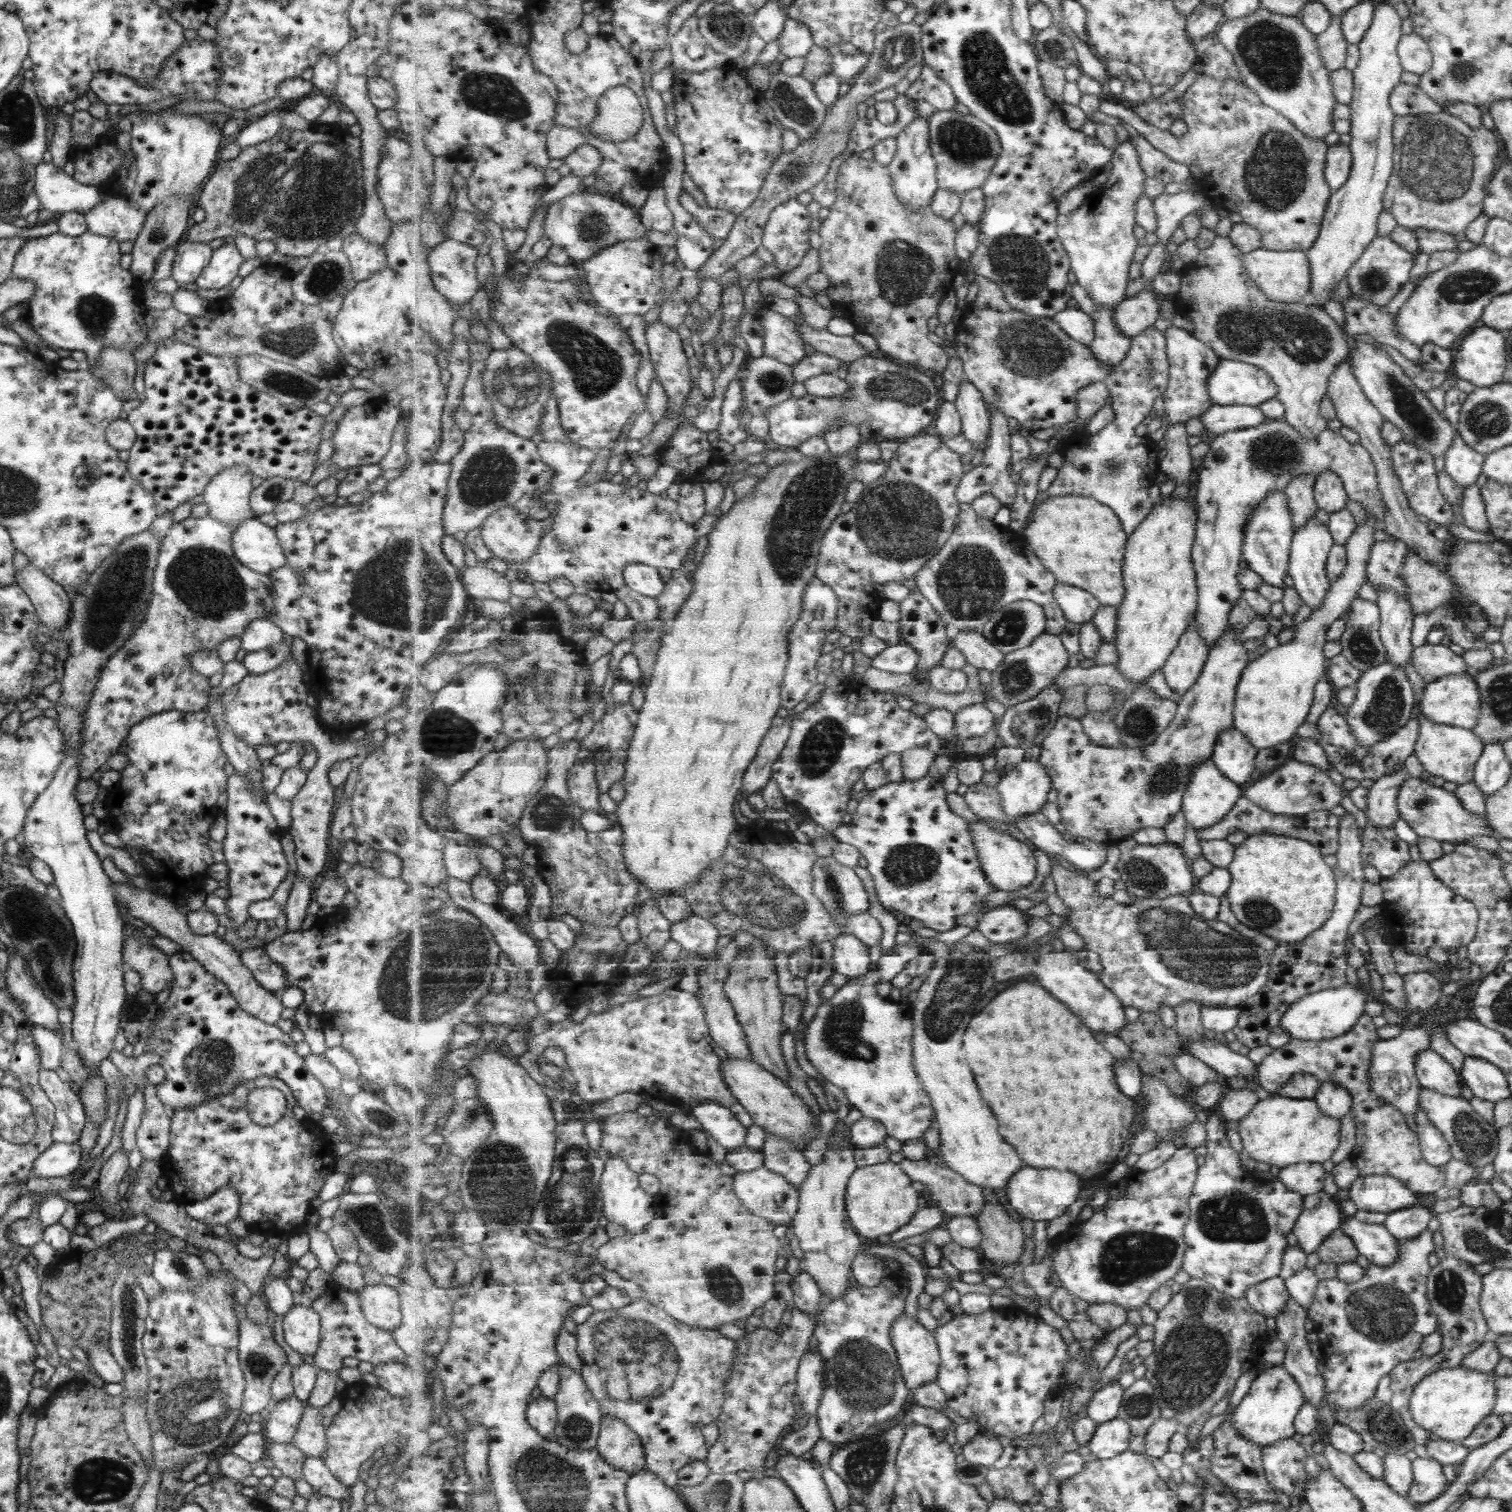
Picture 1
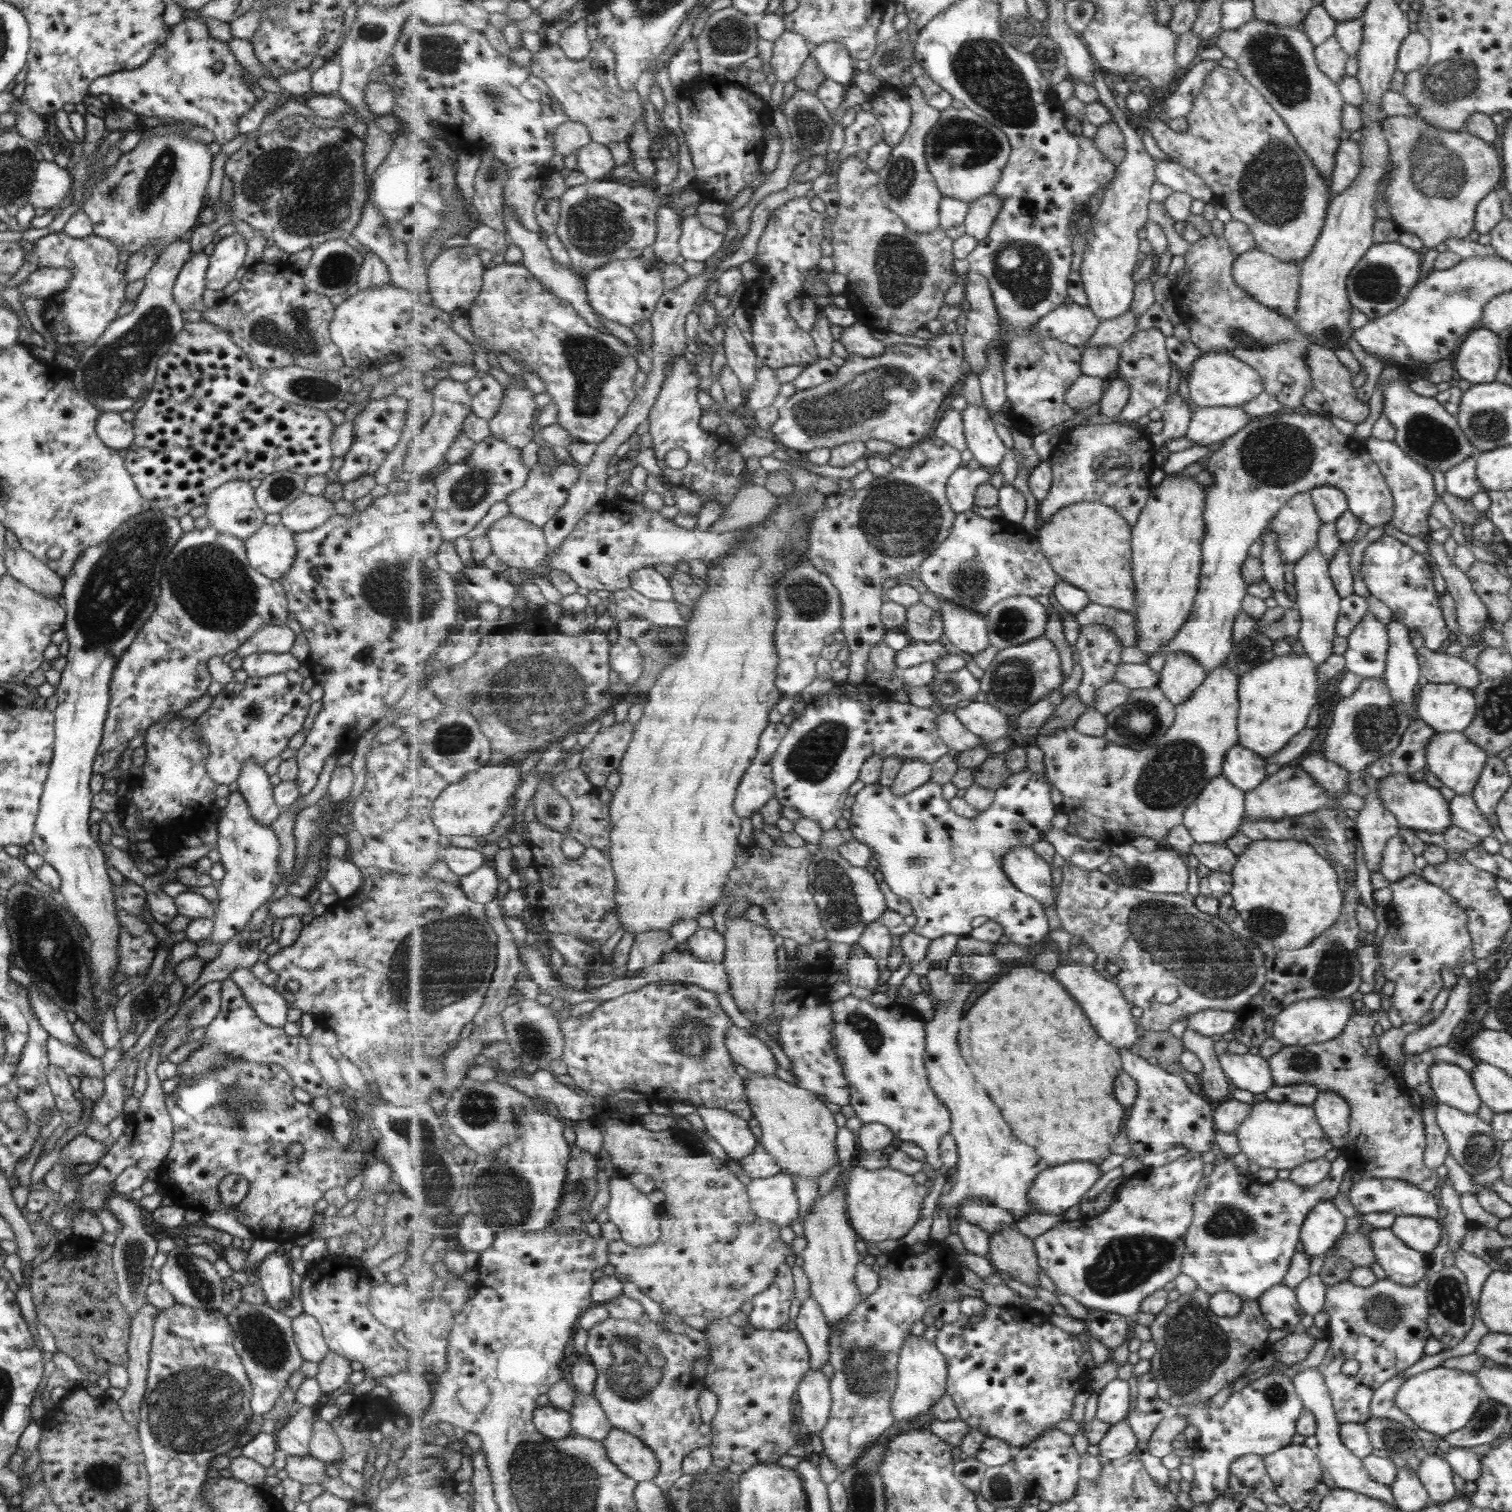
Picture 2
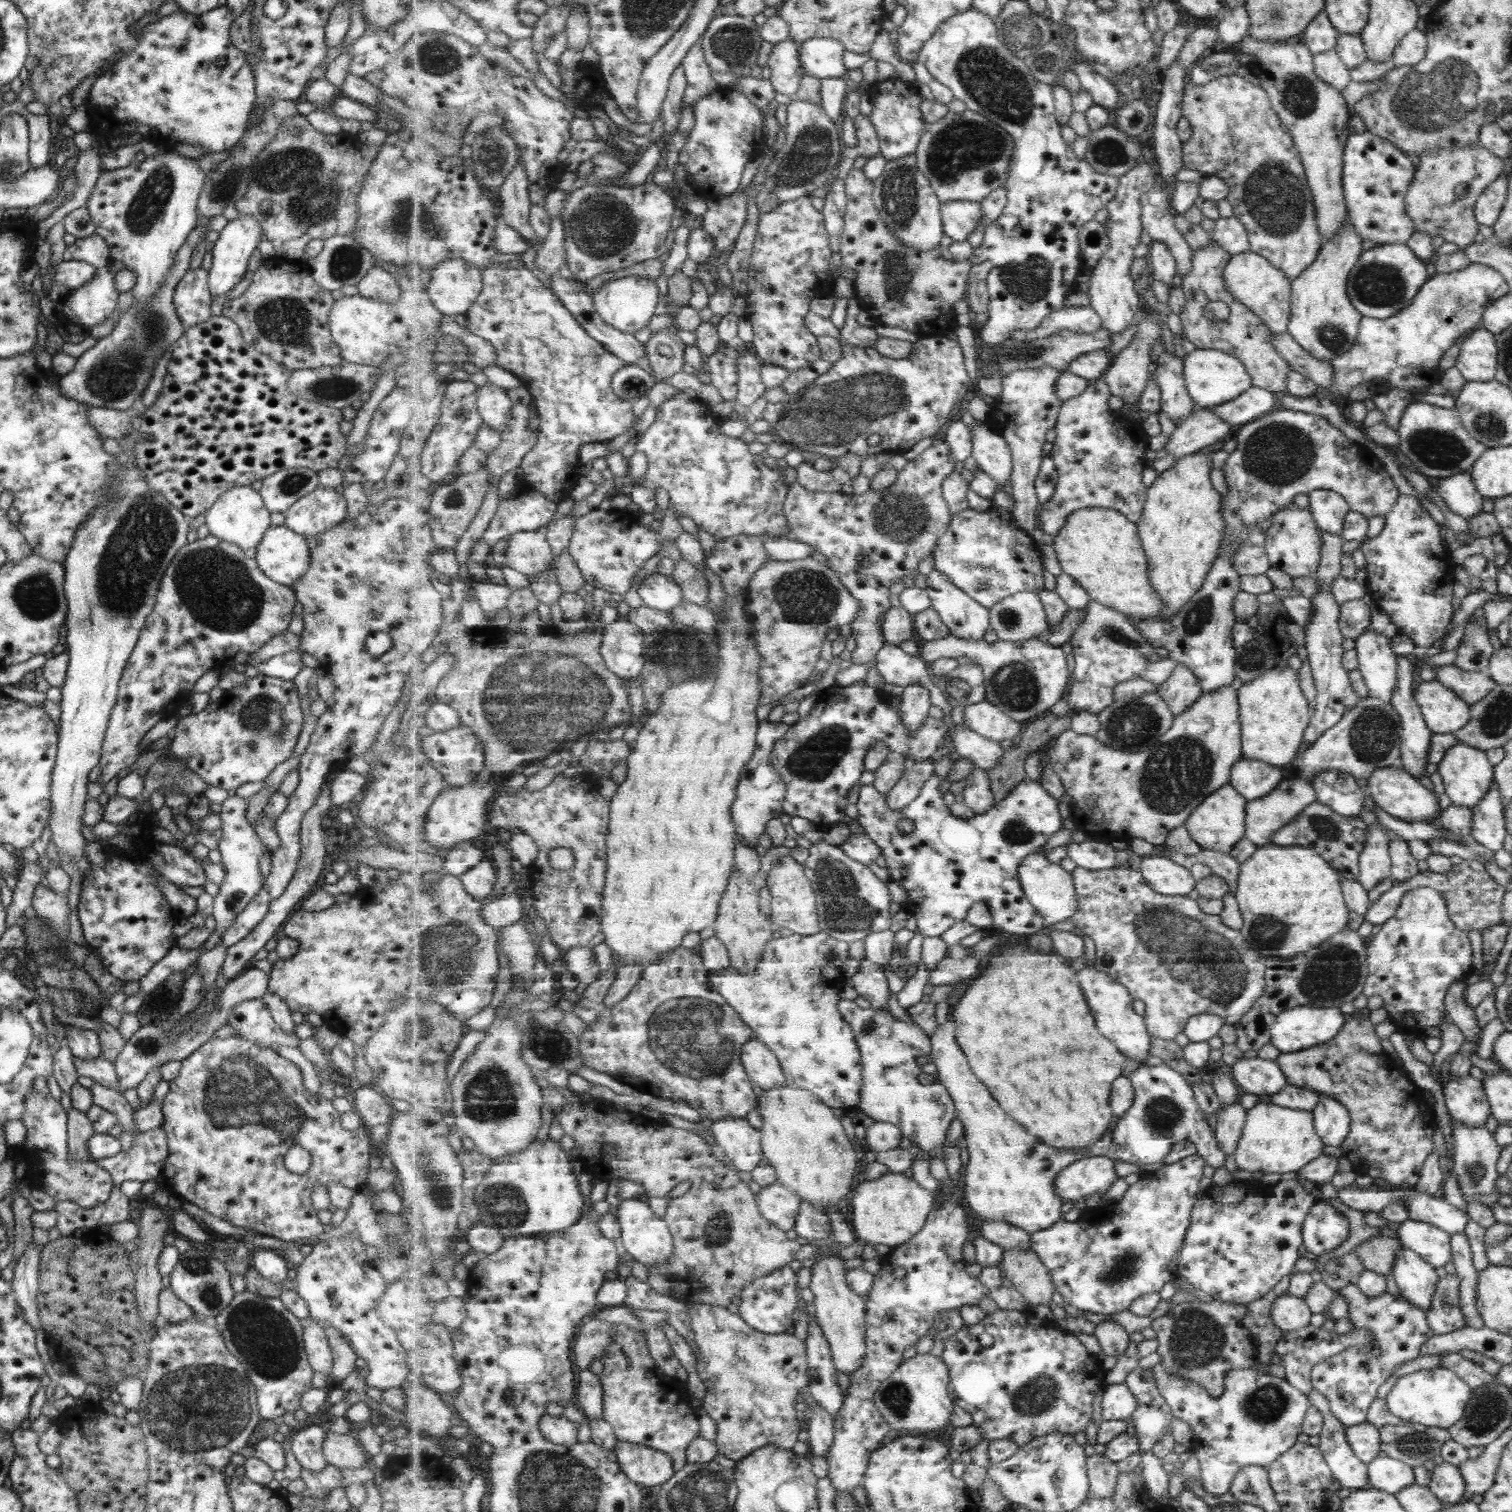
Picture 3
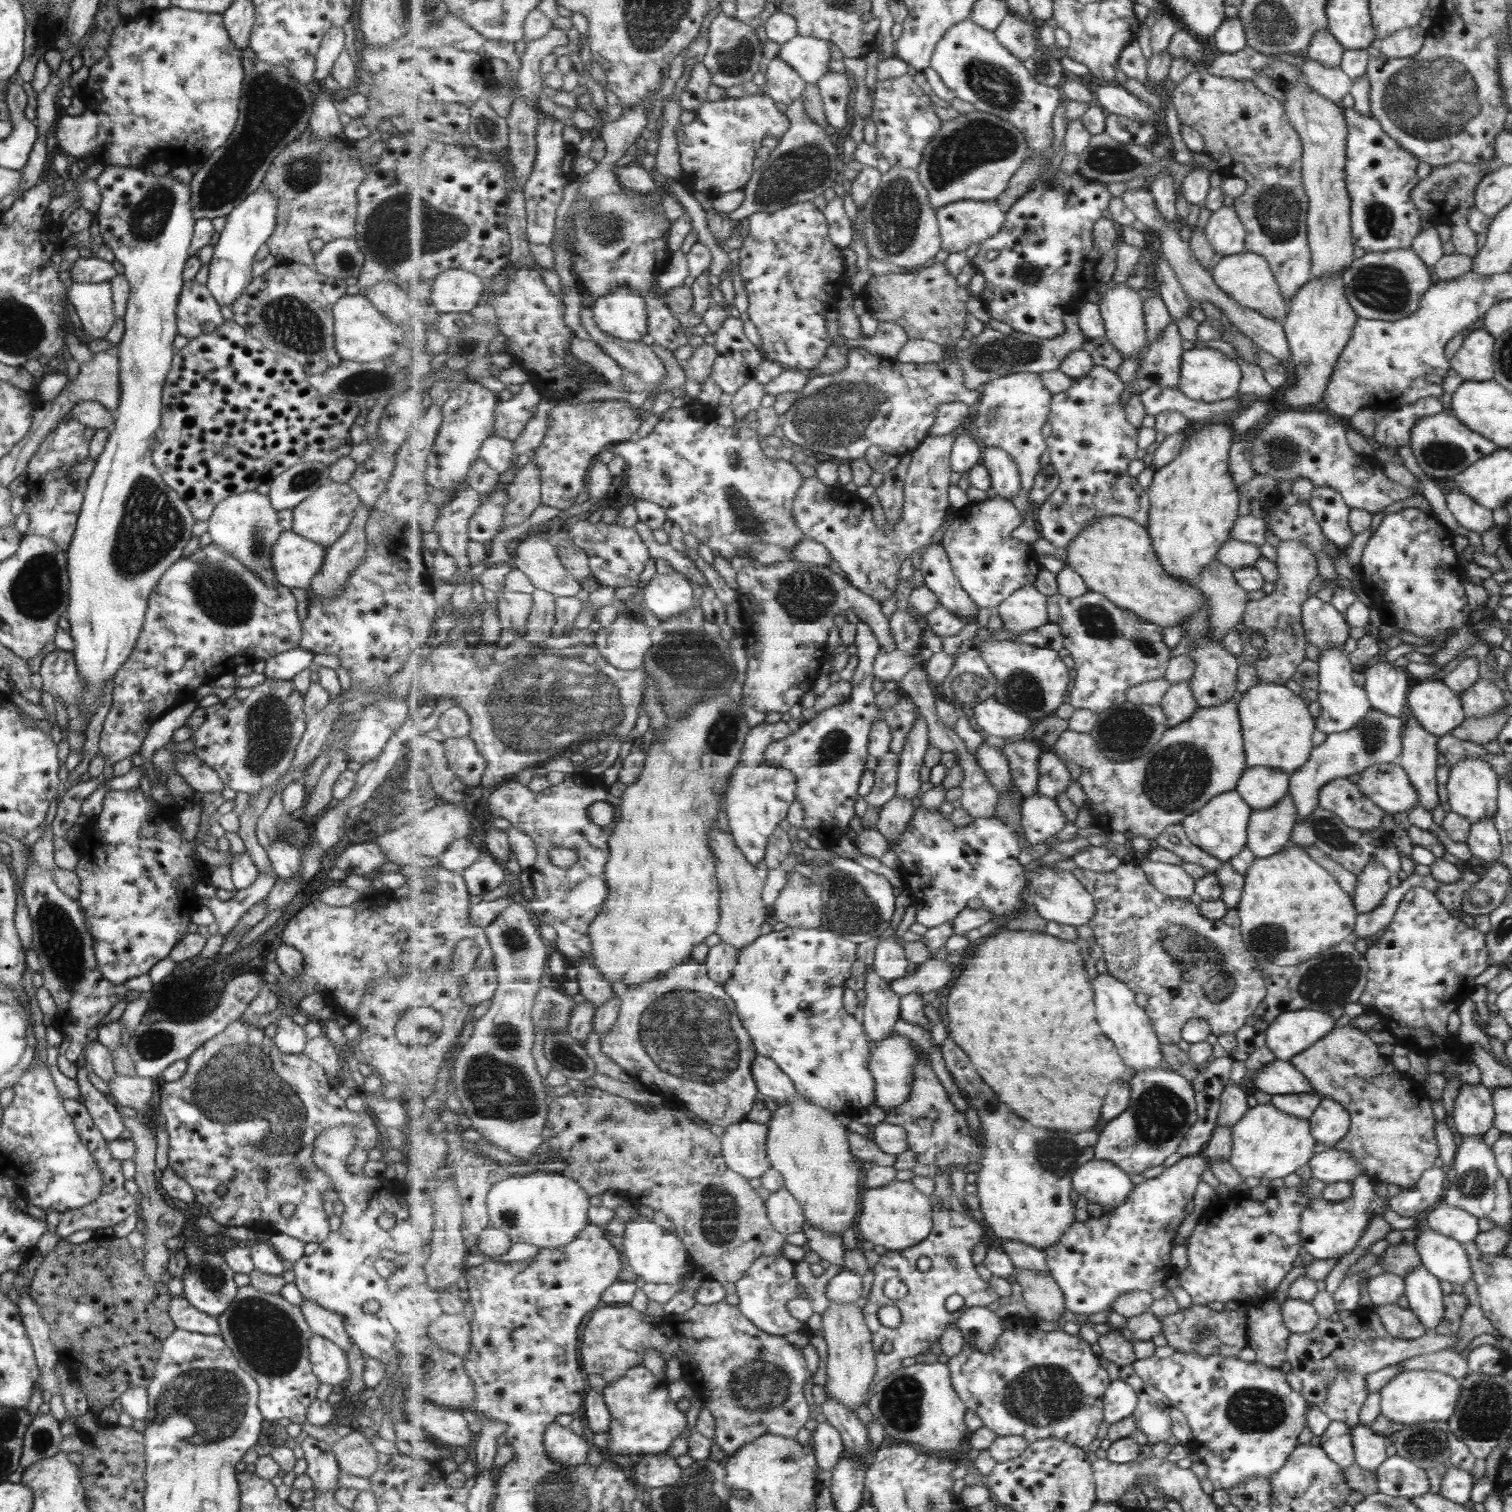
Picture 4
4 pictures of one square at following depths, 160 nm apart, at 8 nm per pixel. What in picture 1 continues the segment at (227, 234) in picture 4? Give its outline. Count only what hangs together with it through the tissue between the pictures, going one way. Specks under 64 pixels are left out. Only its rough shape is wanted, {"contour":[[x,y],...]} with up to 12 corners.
{"contour":[[230,240],[212,250],[197,288],[219,290],[237,277],[243,258]]}

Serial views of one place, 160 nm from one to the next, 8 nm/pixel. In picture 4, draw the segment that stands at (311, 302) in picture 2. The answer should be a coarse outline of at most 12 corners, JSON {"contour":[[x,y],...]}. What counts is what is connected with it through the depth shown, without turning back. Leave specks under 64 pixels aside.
{"contour":[[282,262],[232,321],[305,375],[340,362],[332,307],[348,283]]}

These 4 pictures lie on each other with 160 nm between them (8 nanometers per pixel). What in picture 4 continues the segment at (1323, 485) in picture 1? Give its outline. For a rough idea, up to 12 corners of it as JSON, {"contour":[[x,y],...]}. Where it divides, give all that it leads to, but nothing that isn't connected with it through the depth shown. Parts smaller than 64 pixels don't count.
{"contour":[[1314,486],[1309,508],[1337,548],[1354,537],[1349,508],[1338,492]]}

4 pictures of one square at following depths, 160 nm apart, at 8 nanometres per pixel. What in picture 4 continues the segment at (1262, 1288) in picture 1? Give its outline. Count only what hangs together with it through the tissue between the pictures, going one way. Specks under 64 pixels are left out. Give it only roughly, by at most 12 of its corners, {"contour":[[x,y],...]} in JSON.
{"contour":[[1286,1298],[1280,1304],[1283,1327],[1311,1332],[1319,1315],[1309,1303]]}

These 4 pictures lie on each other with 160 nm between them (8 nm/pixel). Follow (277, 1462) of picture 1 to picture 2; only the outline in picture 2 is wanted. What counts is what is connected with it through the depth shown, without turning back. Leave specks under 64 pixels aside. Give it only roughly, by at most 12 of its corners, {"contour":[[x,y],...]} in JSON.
{"contour":[[286,1455],[288,1478],[319,1484],[330,1471],[309,1455]]}

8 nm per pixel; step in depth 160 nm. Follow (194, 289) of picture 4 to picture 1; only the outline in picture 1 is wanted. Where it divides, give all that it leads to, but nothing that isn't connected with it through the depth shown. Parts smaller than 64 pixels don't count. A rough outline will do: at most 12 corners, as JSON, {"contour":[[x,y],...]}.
{"contour":[[182,240],[171,276],[179,288],[193,283],[208,266],[207,243]]}

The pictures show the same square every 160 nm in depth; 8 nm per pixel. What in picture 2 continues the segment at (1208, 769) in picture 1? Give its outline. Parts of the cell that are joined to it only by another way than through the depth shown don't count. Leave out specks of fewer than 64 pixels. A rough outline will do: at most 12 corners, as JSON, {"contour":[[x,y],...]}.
{"contour":[[1217,776],[1184,812],[1196,842],[1243,824],[1243,792]]}

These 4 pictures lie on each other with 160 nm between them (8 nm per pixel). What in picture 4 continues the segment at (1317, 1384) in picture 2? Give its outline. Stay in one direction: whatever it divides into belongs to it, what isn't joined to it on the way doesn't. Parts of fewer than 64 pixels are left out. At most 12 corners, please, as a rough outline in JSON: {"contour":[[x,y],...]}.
{"contour":[[1331,1420],[1318,1447],[1341,1471],[1353,1464],[1347,1424]]}

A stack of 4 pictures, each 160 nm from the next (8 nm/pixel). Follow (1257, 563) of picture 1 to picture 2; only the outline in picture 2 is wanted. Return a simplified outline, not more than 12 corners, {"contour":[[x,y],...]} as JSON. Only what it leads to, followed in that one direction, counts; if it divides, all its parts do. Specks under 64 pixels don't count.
{"contour":[[1273,531],[1260,534],[1263,577],[1281,608],[1295,608],[1284,591],[1284,560]]}

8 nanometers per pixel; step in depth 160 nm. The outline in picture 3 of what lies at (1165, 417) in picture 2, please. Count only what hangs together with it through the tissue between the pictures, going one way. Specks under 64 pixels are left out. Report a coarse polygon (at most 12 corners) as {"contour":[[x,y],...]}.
{"contour":[[1164,350],[1152,370],[1162,411],[1174,422],[1197,405],[1184,358]]}

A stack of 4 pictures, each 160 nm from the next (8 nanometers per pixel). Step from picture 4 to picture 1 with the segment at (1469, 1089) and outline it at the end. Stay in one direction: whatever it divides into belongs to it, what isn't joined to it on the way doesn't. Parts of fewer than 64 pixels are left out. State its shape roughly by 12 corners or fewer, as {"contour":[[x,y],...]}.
{"contour":[[1431,1049],[1416,1052],[1423,1088],[1460,1097],[1459,1074]]}

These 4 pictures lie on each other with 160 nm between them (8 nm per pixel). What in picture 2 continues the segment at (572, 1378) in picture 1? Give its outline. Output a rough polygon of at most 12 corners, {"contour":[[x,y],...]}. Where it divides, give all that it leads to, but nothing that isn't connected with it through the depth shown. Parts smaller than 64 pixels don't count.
{"contour":[[577,1392],[572,1434],[604,1441],[614,1426],[599,1399]]}

